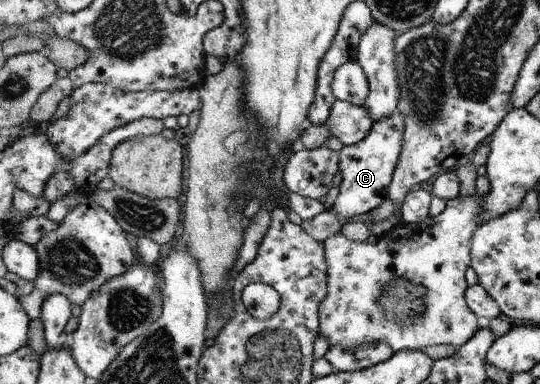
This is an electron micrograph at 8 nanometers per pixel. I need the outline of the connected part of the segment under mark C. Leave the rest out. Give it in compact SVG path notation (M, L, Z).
M398 108L392 116L373 122L371 131L363 141L341 148L338 170L341 171L342 182L330 209L339 221L371 212L388 199L392 176L403 151L405 124L405 115Z

